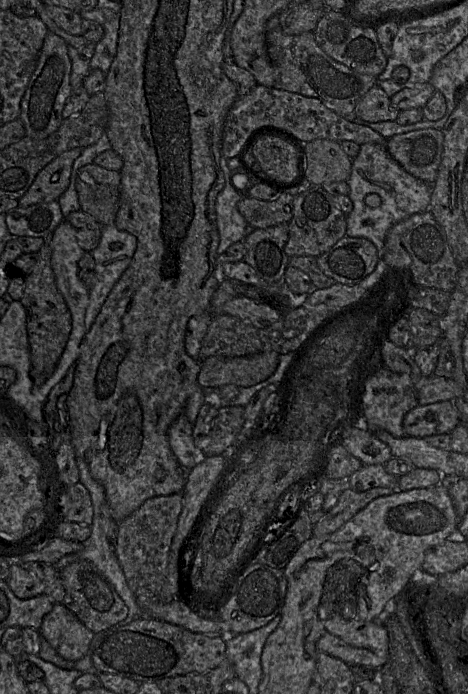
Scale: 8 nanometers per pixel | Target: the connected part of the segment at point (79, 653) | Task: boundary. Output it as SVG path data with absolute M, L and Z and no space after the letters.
M62 603L54 604L39 633L66 660L77 661L88 651L94 634Z

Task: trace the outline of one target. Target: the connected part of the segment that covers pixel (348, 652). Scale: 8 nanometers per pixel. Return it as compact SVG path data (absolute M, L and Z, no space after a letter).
M327 632L317 641L316 647L318 652L324 652L337 658L348 666L367 666L381 669L388 660L388 656L379 657L370 650L350 646Z

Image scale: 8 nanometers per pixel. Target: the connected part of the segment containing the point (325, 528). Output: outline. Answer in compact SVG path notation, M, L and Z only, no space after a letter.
M343 487L335 506L313 525L312 535L322 537L335 532L371 501L379 497L389 496L396 490L377 487L364 492L357 492L349 487Z

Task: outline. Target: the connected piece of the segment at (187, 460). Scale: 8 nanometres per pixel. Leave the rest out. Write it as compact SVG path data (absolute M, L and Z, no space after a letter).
M182 413L168 430L170 448L185 471L191 470L201 455L194 444L193 428L194 424Z

